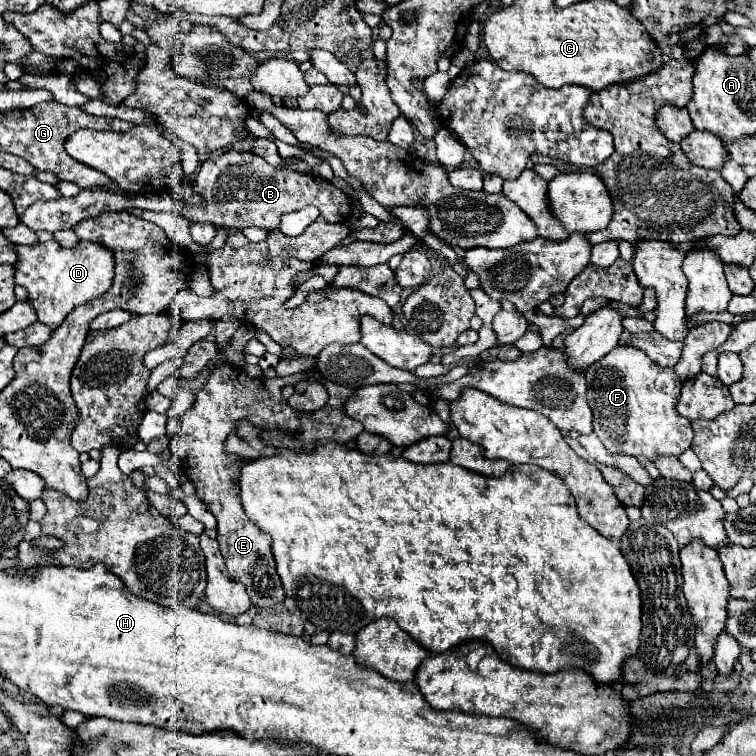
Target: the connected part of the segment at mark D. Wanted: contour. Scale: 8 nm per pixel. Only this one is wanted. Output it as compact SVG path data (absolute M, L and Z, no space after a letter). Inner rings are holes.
M49 240L33 244L31 248L15 246L15 250L19 252L15 284L29 292L29 300L39 314L39 322L45 322L51 328L63 324L75 306L91 302L111 288L115 256L111 256L111 252L107 252L101 244L81 240L73 248L63 248L59 242Z

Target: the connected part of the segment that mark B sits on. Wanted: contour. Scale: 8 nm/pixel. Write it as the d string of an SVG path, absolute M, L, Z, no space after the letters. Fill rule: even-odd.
M223 152L219 158L203 162L193 192L203 198L203 204L191 204L181 200L179 194L171 194L181 202L181 208L175 210L177 216L189 222L205 222L213 226L229 226L229 228L245 228L259 226L265 230L279 228L281 216L287 212L301 210L303 206L319 208L321 216L327 222L347 222L351 214L351 200L339 192L331 182L319 180L313 174L291 172L285 168L273 168L263 158L251 152Z

